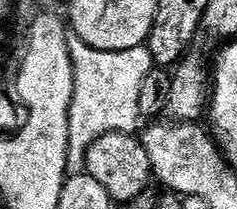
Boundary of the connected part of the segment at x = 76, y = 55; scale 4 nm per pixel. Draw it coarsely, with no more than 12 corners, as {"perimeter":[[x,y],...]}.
{"perimeter":[[70,39],[75,91],[67,169],[141,122],[146,45],[95,50]]}

